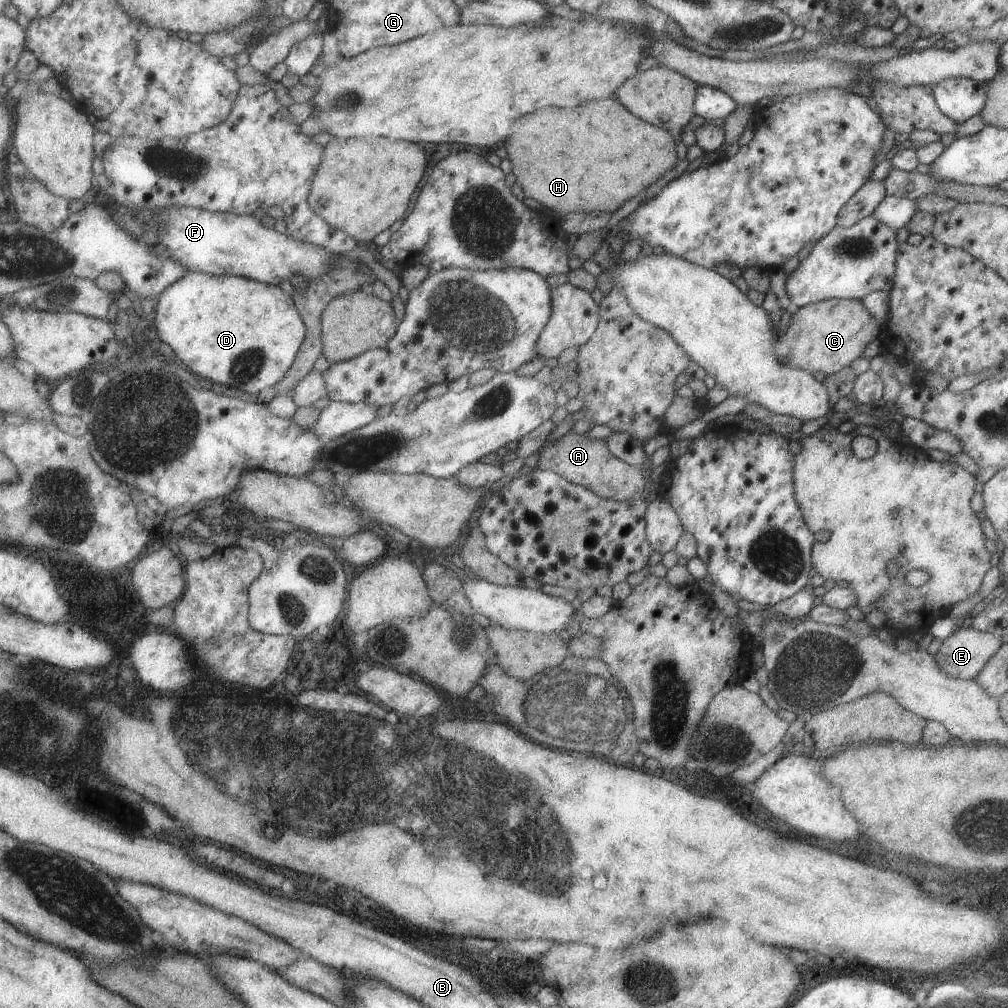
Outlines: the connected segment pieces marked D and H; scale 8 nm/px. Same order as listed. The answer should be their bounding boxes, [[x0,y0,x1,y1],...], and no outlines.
[[154,270,308,395],[509,100,675,217]]

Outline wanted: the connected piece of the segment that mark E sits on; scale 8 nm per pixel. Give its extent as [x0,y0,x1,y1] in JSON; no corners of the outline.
[933,626,1001,679]

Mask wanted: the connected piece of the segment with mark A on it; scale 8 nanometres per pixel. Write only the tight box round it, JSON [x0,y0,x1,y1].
[539,432,645,502]

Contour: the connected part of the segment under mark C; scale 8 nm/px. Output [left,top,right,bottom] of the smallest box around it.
[782,299,881,375]

